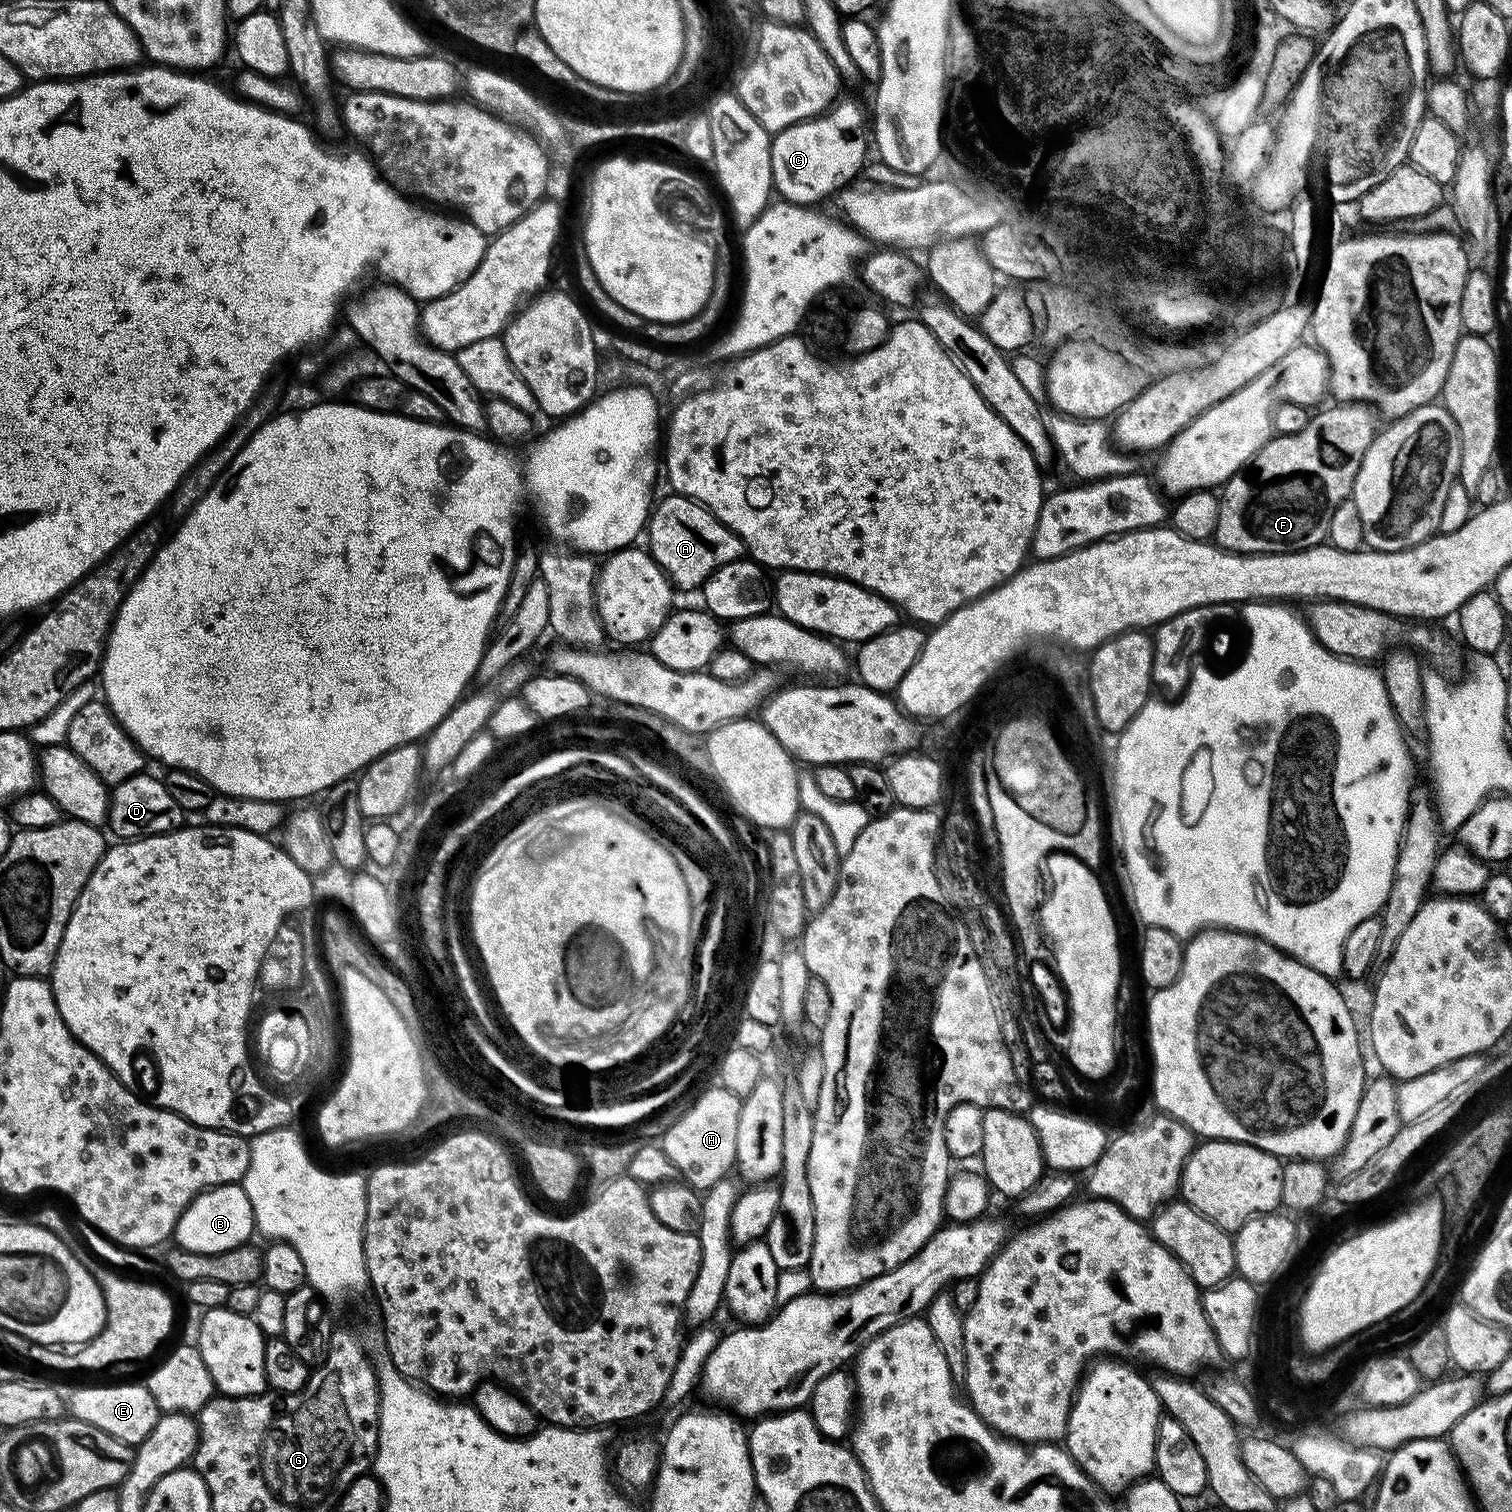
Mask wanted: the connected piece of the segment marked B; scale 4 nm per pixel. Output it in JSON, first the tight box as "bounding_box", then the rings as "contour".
{"bounding_box":[174,1184,256,1254],"contour":[[[223,1184],[217,1188],[210,1188],[206,1192],[201,1192],[190,1202],[188,1209],[178,1218],[174,1240],[179,1247],[188,1252],[198,1254],[218,1254],[222,1250],[234,1250],[234,1246],[242,1246],[253,1239],[256,1219],[250,1206],[250,1198],[246,1198],[243,1187],[240,1184]]]}

